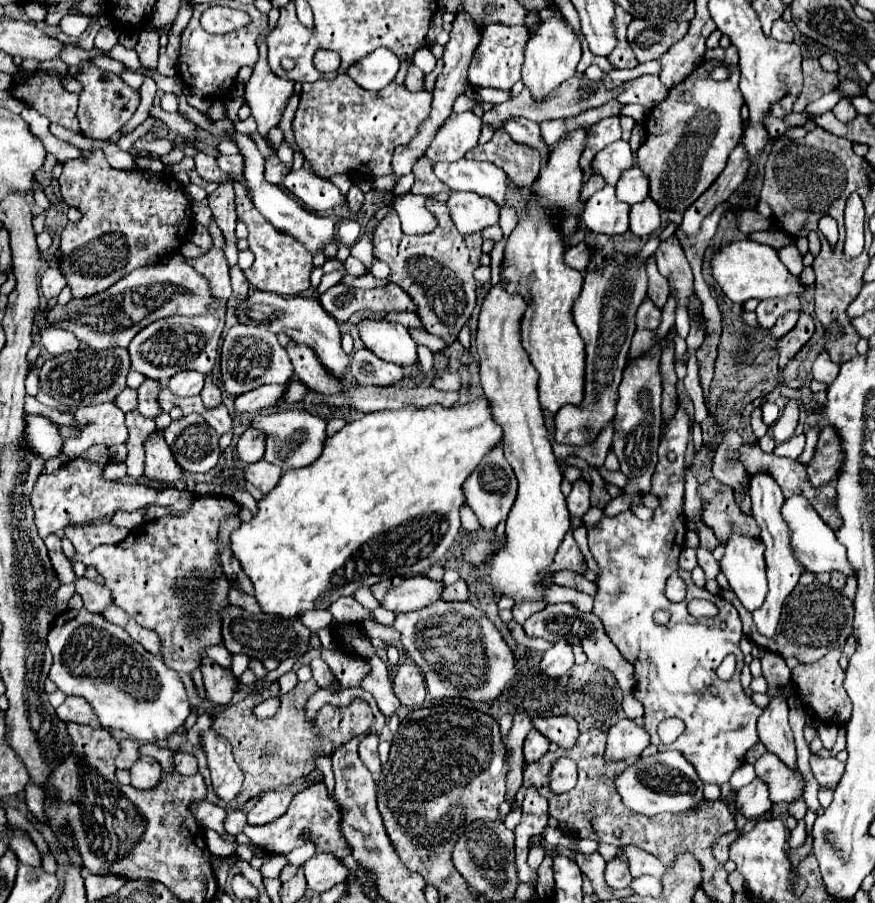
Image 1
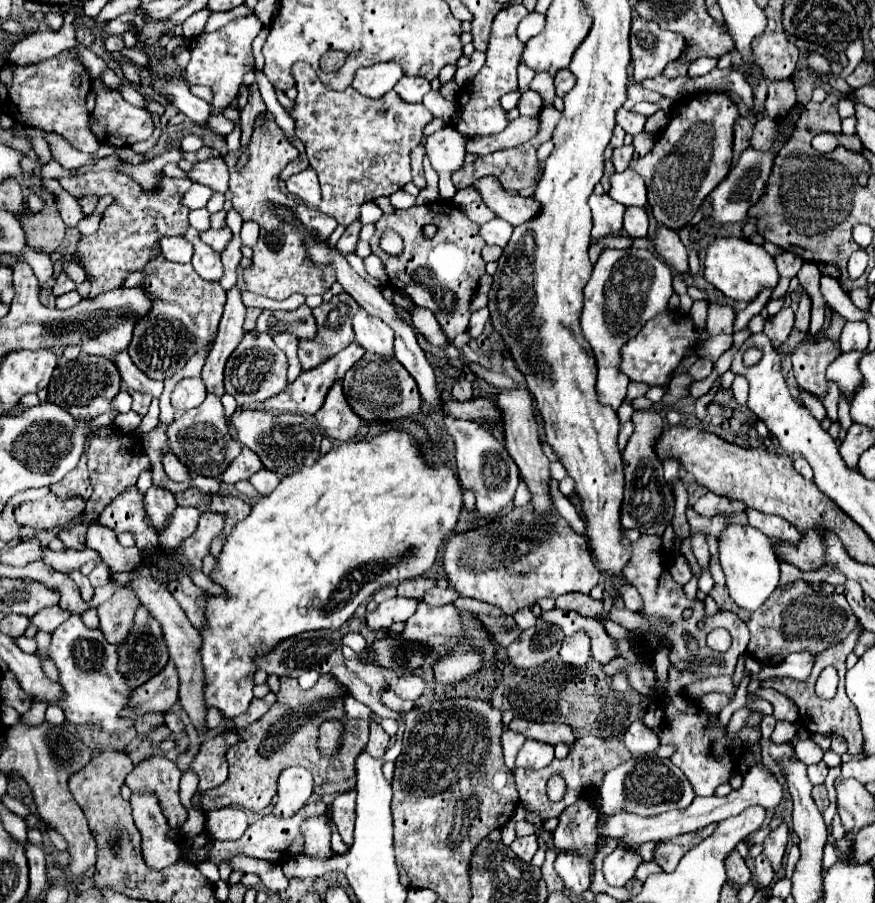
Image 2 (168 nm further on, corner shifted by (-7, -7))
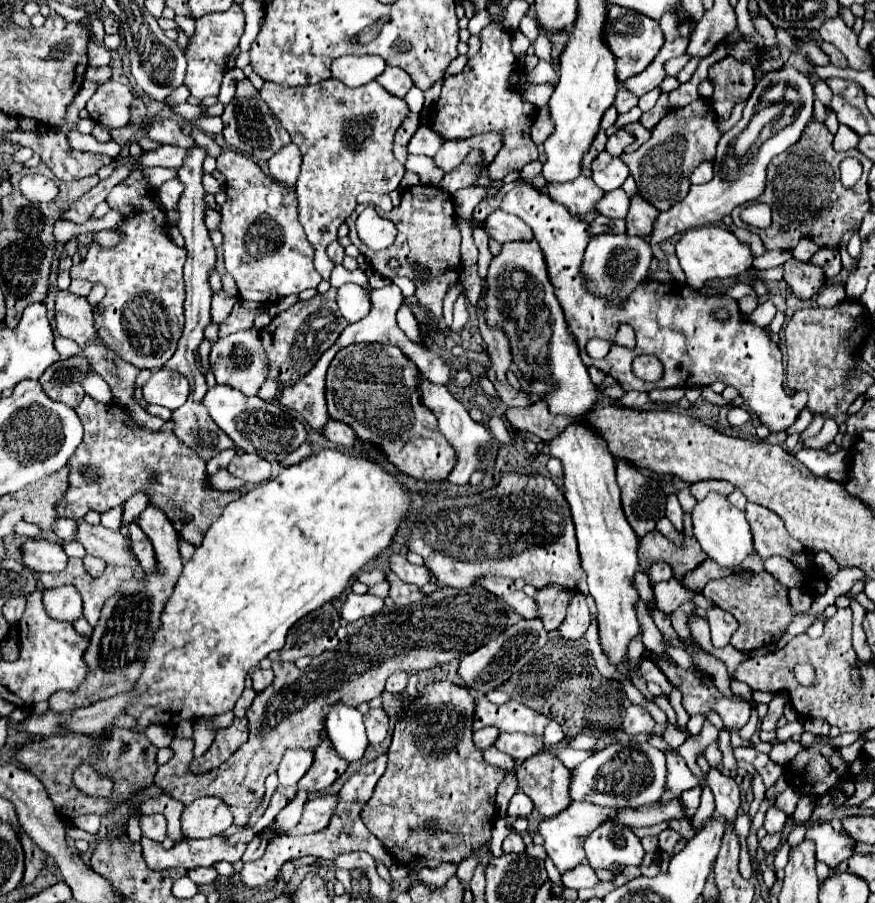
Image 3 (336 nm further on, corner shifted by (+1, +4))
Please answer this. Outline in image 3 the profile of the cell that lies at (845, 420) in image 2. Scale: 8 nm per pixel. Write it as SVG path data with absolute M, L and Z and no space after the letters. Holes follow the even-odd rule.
M828 418L825 420L820 433L818 433L814 439L806 439L806 441L804 441L804 445L806 445L806 447L824 449L824 447L826 447L826 443L834 441L834 438L838 433L838 429L839 426L835 420L833 418Z

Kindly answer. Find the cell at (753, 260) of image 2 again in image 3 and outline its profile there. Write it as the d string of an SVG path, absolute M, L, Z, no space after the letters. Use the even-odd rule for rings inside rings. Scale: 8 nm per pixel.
M718 225L690 229L688 233L684 233L676 245L676 255L686 273L686 283L694 289L702 289L706 279L716 279L716 277L724 279L724 277L746 273L754 261L750 247L738 241L738 237L732 231Z

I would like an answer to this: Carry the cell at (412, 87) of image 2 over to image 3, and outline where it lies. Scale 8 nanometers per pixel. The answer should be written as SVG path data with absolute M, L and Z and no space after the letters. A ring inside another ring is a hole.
M386 67L386 71L380 77L376 77L376 81L388 93L392 93L396 97L404 97L410 91L410 87L414 85L412 77L404 69L398 69L398 67Z

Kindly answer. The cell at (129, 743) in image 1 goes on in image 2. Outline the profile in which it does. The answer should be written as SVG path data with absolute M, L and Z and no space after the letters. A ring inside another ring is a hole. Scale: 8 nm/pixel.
M164 756L148 758L146 762L138 764L126 778L126 786L132 792L144 794L154 792L158 796L160 808L168 818L170 828L182 828L188 818L188 812L180 804L178 798L178 782L182 772Z

